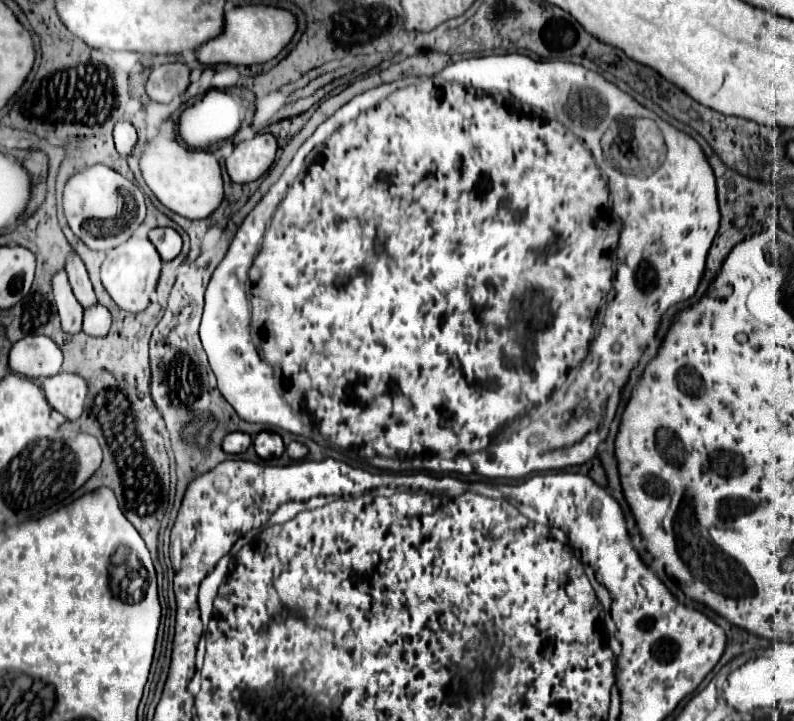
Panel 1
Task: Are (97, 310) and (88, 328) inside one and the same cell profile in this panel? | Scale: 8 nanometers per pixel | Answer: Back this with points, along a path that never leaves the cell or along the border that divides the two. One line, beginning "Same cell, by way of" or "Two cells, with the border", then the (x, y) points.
Same cell, by way of (97, 319)

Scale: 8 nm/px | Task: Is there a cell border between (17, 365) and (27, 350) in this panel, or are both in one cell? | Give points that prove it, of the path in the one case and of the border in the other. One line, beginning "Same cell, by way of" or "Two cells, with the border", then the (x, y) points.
Same cell, by way of (23, 358)

